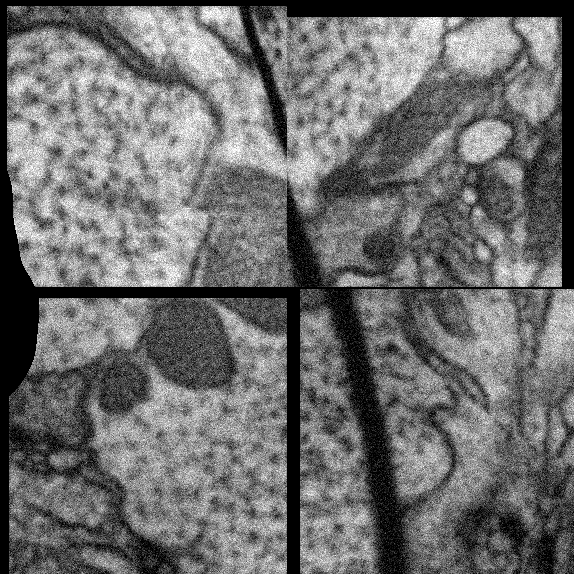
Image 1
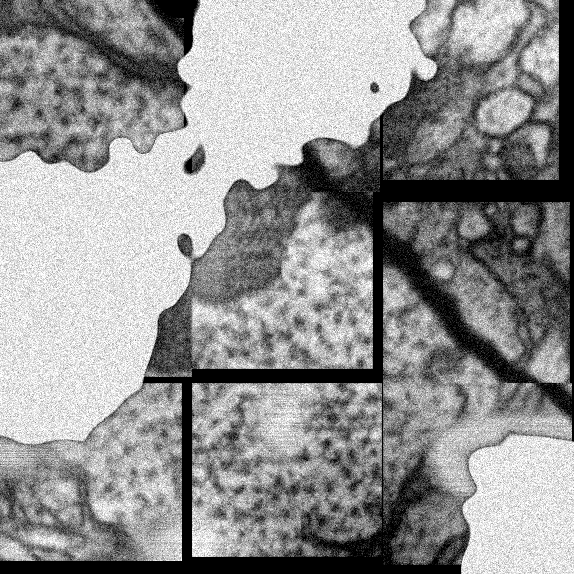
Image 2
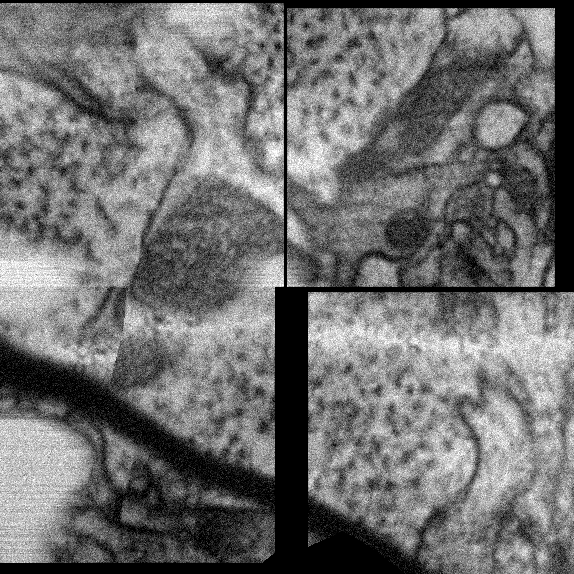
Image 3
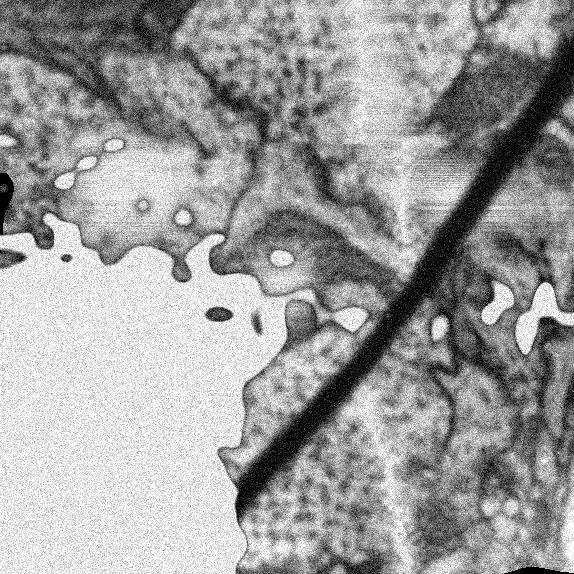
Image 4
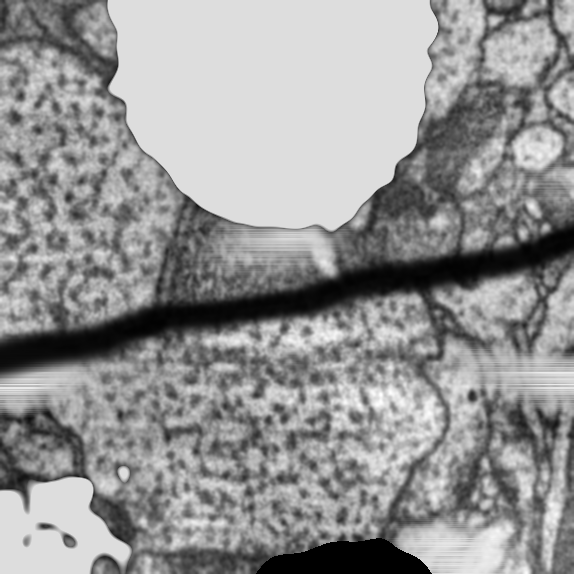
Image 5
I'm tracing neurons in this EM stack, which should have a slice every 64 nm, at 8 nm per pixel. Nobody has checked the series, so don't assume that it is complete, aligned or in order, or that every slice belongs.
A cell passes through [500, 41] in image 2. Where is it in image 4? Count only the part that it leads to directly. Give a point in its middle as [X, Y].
[528, 29]

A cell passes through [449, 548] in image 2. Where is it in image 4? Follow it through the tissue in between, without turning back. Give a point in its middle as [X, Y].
[477, 537]

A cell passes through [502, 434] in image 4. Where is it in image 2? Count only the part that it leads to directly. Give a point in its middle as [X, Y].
[472, 380]

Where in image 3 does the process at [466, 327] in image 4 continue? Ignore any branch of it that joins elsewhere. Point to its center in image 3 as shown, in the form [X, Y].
[494, 371]

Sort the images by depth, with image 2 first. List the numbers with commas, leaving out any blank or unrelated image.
2, 5, 1, 3, 4

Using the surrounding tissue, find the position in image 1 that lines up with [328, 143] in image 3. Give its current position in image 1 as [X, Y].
[319, 155]

